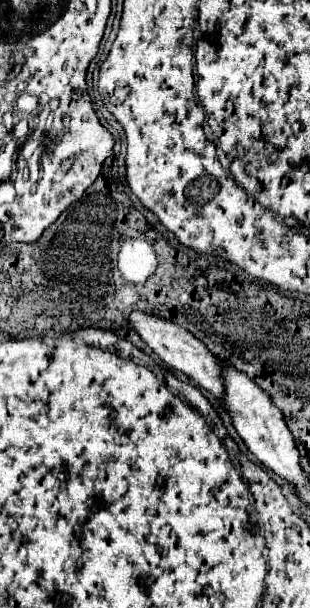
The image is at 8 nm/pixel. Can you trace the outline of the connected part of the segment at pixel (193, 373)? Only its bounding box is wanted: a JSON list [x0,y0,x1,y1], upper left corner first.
[128,310,222,398]

